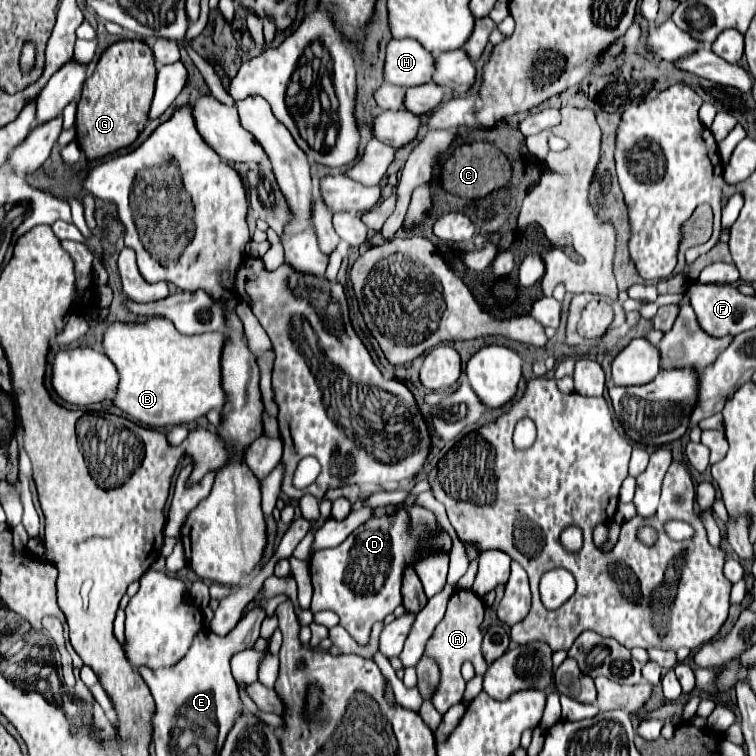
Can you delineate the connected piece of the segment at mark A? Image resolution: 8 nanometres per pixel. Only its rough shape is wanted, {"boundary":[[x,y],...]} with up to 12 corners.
{"boundary":[[456,590],[426,644],[440,668],[432,704],[446,712],[462,700],[460,666],[478,674],[484,604]]}

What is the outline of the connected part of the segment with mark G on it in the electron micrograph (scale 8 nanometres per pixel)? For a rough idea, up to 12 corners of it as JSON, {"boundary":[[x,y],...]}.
{"boundary":[[102,52],[76,114],[88,160],[130,146],[148,122],[154,54]]}

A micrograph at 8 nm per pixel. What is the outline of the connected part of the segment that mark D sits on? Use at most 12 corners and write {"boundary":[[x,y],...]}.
{"boundary":[[416,482],[394,514],[370,516],[314,554],[312,612],[334,610],[354,640],[400,606],[424,552],[440,526],[410,534]]}

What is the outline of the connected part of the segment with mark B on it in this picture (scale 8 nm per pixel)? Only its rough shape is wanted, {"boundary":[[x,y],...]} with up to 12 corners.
{"boundary":[[112,322],[114,406],[170,428],[220,410],[226,336]]}

